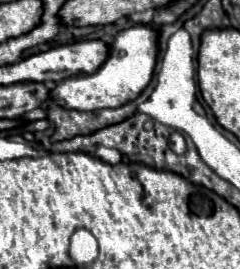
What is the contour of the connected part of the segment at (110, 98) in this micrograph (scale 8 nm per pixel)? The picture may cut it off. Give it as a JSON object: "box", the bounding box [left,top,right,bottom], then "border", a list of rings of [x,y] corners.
{"box":[49,26,157,112],"border":[[[131,26],[127,30],[121,30],[109,44],[109,56],[99,66],[97,72],[85,76],[71,76],[67,80],[57,82],[49,94],[49,99],[61,102],[65,110],[81,110],[81,112],[121,106],[137,98],[143,92],[143,88],[151,82],[155,60],[157,60],[157,32],[151,26]]]}

